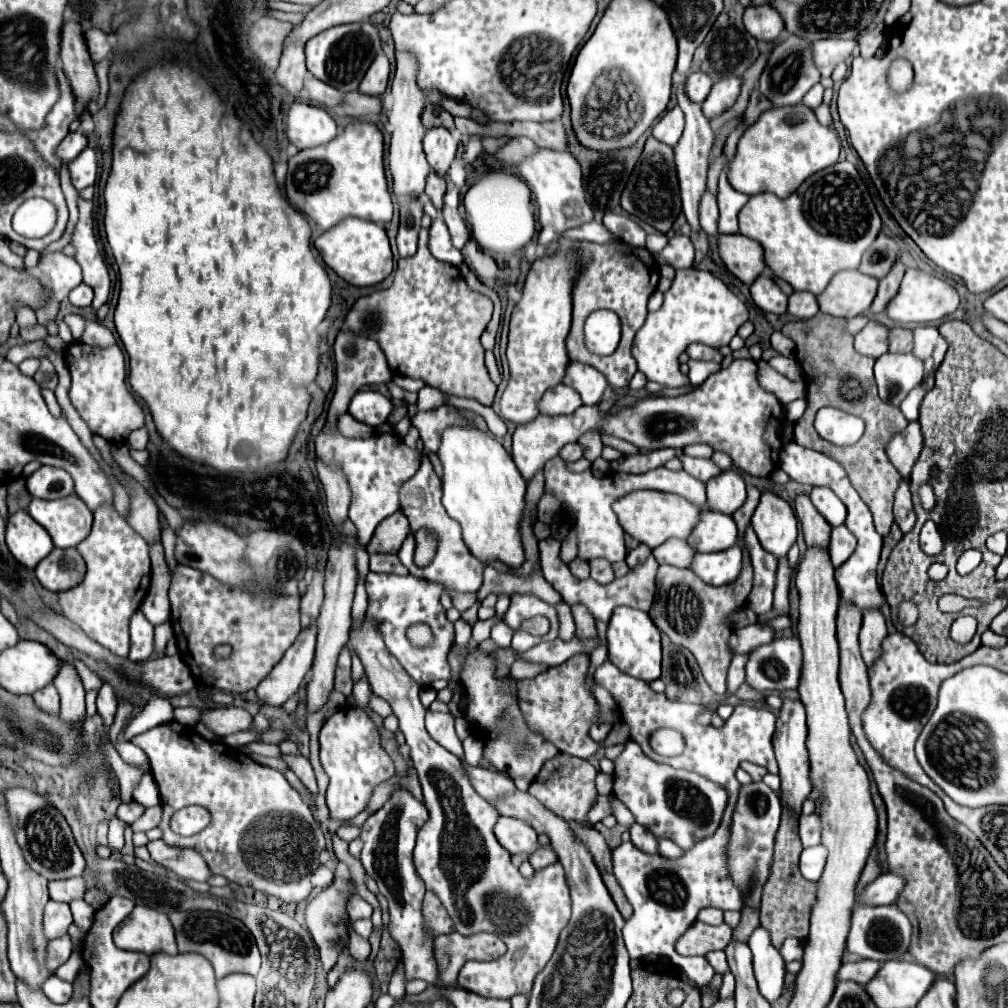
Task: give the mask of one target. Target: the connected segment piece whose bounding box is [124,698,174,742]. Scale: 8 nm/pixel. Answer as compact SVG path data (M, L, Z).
M152 698L146 702L140 714L136 714L130 724L124 728L124 740L130 742L140 732L149 730L157 725L165 724L173 720L173 706L169 700Z

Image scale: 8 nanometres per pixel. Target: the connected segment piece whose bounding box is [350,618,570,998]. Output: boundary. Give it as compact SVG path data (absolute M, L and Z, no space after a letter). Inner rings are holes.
M364 618L362 626L350 634L350 640L364 664L364 670L368 670L368 678L372 678L372 692L384 698L392 706L394 716L400 722L400 730L406 736L410 758L422 786L424 804L430 812L428 822L418 832L418 842L414 848L416 872L424 880L426 890L432 890L440 898L442 906L448 910L450 918L454 920L456 932L494 932L508 946L508 952L498 960L492 960L492 962L468 960L458 974L458 986L470 992L476 992L484 998L512 998L514 994L528 996L532 990L534 978L540 974L540 970L544 970L544 966L552 958L558 944L558 936L570 920L570 894L564 878L564 868L560 866L560 862L556 862L536 872L532 880L522 878L518 868L512 866L510 854L496 842L496 836L492 834L492 826L496 824L496 818L500 814L492 806L488 806L488 802L482 796L478 796L476 790L472 790L472 784L468 782L468 776L464 774L460 760L454 754L450 754L446 748L442 748L436 740L432 740L432 736L426 732L424 728L426 708L418 698L420 686L416 686L416 682L412 682L412 678L408 678L408 674L402 670L400 662L396 662L396 658L388 654L388 648L384 646L380 634L376 634L372 626L368 626L368 618Z

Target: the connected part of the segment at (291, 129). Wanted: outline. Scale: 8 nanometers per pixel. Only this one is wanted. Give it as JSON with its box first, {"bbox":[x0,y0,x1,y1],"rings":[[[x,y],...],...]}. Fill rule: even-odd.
{"bbox":[286,102,336,150],"rings":[[[294,102],[286,116],[286,136],[298,150],[320,146],[336,136],[336,122],[320,106]]]}

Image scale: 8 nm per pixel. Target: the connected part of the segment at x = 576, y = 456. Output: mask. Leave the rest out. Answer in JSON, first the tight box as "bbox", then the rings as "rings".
{"bbox":[560,444,584,462],"rings":[[[572,444],[572,446],[564,446],[560,458],[564,458],[566,462],[576,462],[584,456],[584,448],[580,444]]]}

